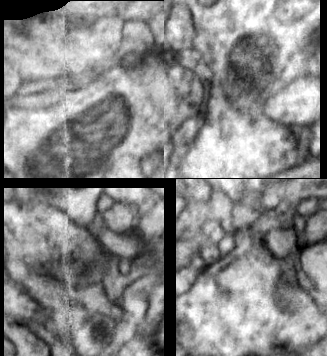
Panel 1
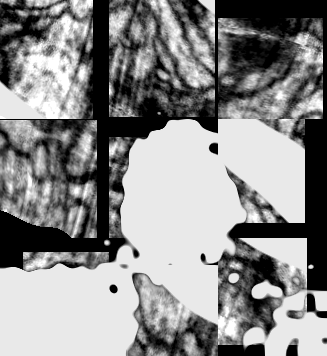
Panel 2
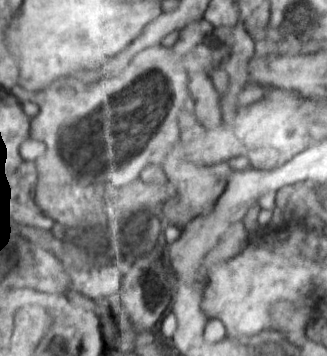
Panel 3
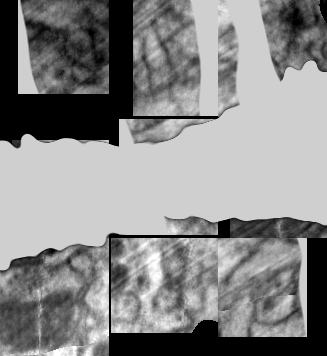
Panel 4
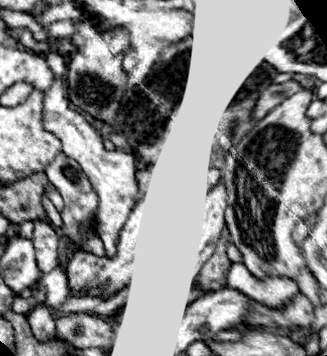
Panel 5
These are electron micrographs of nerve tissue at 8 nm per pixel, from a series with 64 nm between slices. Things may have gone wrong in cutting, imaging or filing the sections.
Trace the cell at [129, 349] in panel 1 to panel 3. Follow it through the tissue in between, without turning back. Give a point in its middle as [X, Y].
[168, 326]

